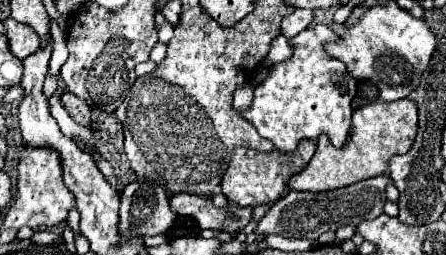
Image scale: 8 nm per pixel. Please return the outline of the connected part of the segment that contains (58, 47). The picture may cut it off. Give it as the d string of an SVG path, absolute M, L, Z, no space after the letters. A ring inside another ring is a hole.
M50 19L50 35L52 35L52 57L50 57L50 73L58 77L62 63L68 59L66 49L66 33L58 27L56 19Z

